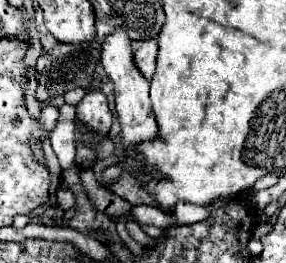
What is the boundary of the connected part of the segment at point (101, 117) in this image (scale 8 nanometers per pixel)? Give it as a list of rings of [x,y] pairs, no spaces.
[[[88,89],[84,99],[76,107],[76,117],[86,127],[94,129],[96,133],[108,133],[112,125],[112,111],[108,107],[108,99],[102,89]]]

